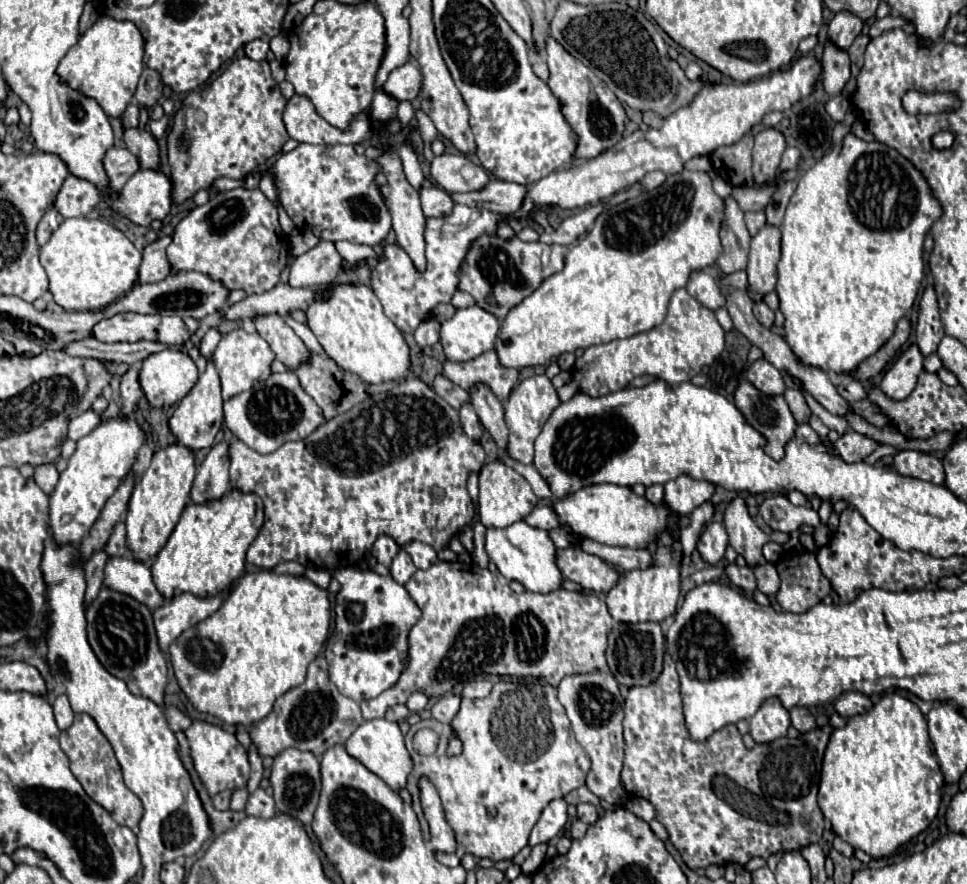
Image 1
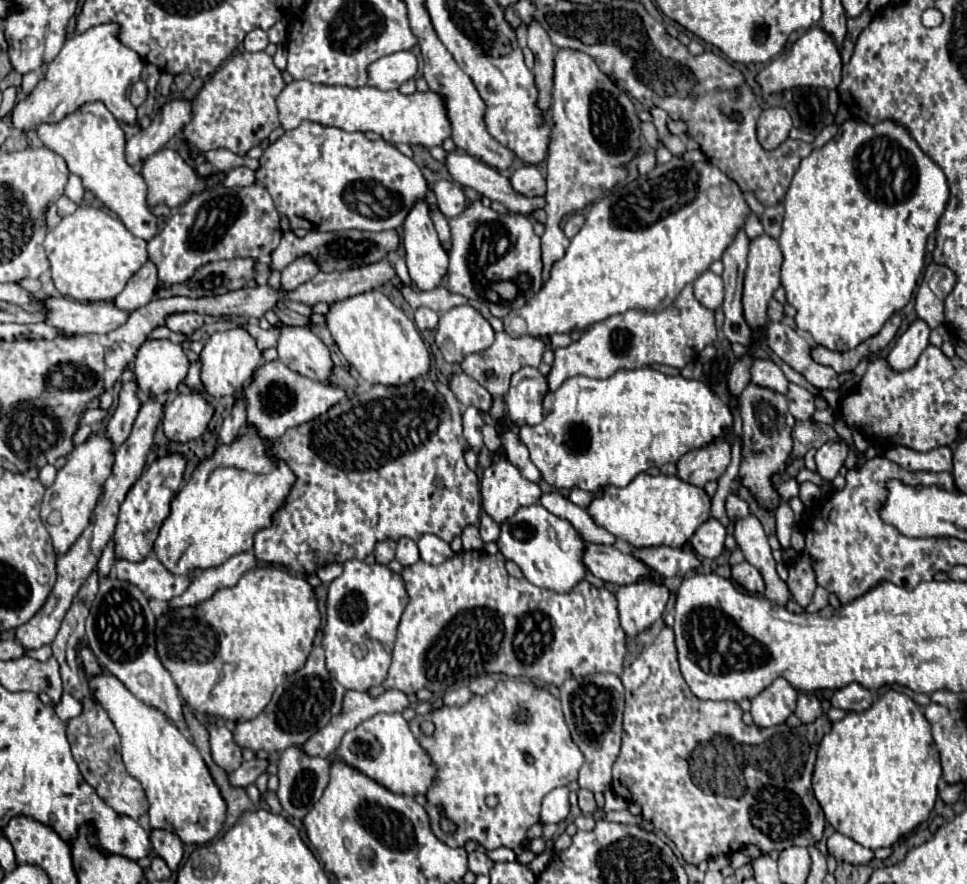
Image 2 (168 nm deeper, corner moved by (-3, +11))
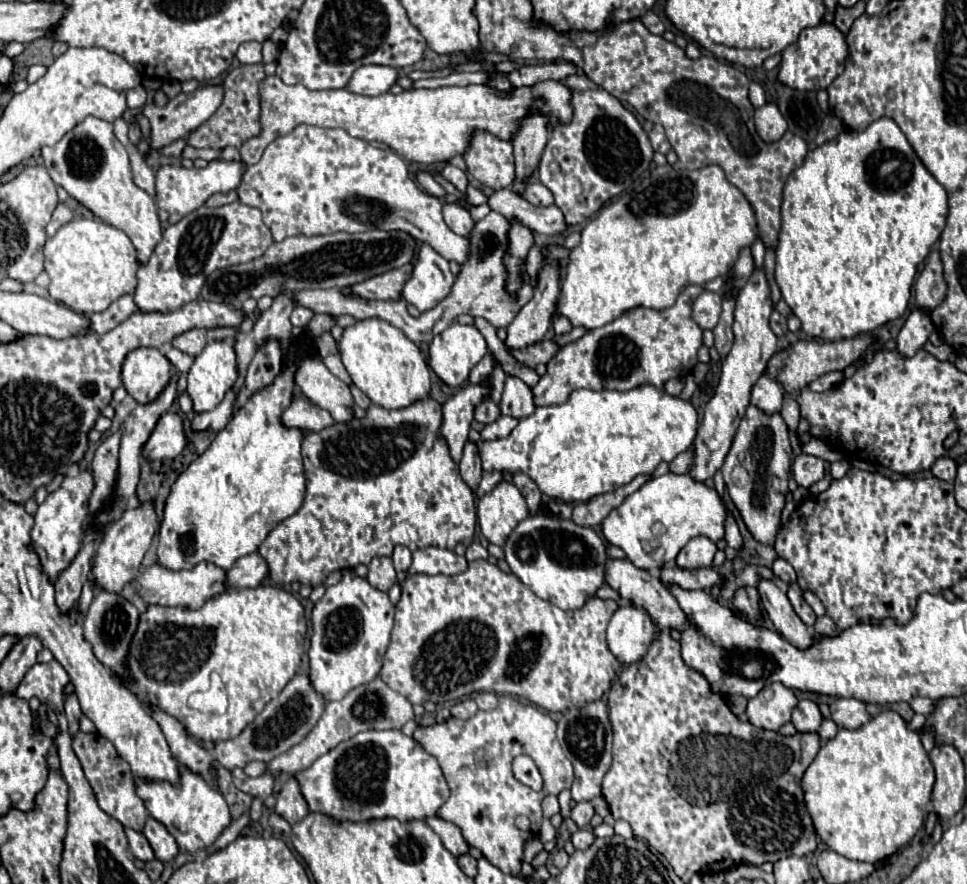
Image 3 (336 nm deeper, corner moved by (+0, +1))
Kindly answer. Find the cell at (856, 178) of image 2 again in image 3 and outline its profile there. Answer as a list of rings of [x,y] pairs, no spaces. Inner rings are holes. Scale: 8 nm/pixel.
[[[881,117],[881,119],[873,121],[863,131],[843,131],[833,141],[809,151],[803,165],[797,167],[785,183],[781,215],[783,215],[783,225],[781,225],[779,243],[775,249],[775,255],[777,255],[775,279],[777,279],[777,285],[783,293],[783,299],[793,309],[793,313],[801,319],[801,329],[809,337],[823,337],[823,339],[835,341],[835,339],[849,339],[849,337],[855,337],[859,333],[869,333],[869,331],[885,325],[887,321],[901,317],[905,313],[905,309],[909,305],[911,285],[913,285],[913,279],[917,273],[917,265],[929,255],[931,245],[935,245],[935,241],[939,239],[939,235],[945,227],[947,193],[941,187],[941,183],[919,161],[919,157],[915,155],[913,147],[909,145],[909,141],[903,135],[903,131],[899,129],[899,125],[889,117]]]

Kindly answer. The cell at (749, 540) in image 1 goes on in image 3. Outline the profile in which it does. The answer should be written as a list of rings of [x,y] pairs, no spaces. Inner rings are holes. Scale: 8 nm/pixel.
[[[761,581],[757,589],[761,595],[761,603],[763,603],[769,619],[773,621],[777,633],[799,649],[811,647],[815,643],[815,635],[797,617],[787,595],[781,593],[773,581]]]

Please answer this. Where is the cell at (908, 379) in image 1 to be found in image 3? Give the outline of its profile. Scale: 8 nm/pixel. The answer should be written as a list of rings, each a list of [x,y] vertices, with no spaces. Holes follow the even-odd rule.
[[[913,307],[913,311],[909,313],[905,325],[901,327],[901,331],[897,335],[897,349],[903,355],[915,355],[917,349],[921,349],[925,345],[925,341],[929,339],[933,329],[935,327],[933,327],[929,313],[919,307]]]

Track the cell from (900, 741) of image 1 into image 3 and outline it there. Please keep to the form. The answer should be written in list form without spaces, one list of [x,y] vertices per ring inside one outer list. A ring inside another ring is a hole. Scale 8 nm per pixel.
[[[883,711],[859,729],[839,729],[839,733],[827,741],[813,763],[807,767],[801,787],[805,795],[805,807],[813,819],[817,835],[835,853],[853,859],[877,863],[905,847],[927,815],[927,803],[931,801],[931,789],[935,783],[933,765],[921,745],[917,731],[907,729],[907,723],[895,711]]]

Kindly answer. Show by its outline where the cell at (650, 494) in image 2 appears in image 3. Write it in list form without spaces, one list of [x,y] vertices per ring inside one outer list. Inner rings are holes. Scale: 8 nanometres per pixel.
[[[667,473],[647,481],[603,519],[603,535],[611,545],[621,547],[627,559],[645,571],[675,563],[675,555],[693,537],[707,537],[713,543],[725,537],[727,509],[713,487],[695,481],[691,475]]]

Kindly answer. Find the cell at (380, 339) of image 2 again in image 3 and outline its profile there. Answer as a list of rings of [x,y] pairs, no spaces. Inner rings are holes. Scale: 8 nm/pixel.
[[[365,319],[343,331],[339,353],[353,383],[371,399],[373,405],[385,409],[403,409],[421,401],[431,391],[431,373],[419,347],[403,335],[397,327],[381,319]]]

